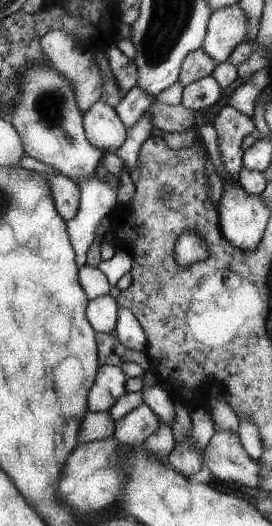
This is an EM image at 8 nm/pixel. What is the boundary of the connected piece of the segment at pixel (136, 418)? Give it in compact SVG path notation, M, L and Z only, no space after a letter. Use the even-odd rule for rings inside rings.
M142 403L115 421L112 436L126 446L138 446L156 427L157 417L146 404Z

